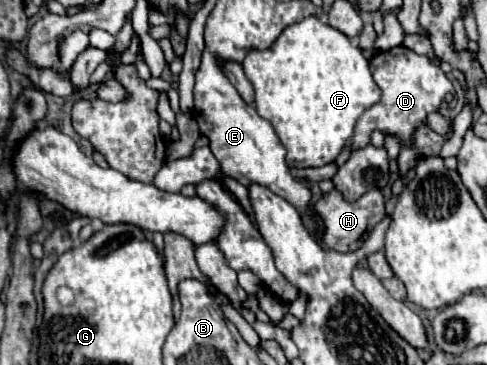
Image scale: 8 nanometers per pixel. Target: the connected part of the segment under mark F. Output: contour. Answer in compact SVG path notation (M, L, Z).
M306 17L300 23L288 25L270 49L250 51L242 61L242 67L256 91L256 111L272 123L276 135L286 147L286 161L290 167L322 167L332 163L350 143L356 119L380 101L380 87L374 83L368 59L360 47L318 17Z

